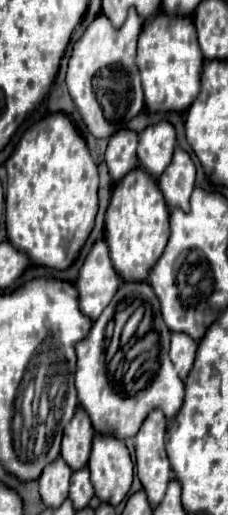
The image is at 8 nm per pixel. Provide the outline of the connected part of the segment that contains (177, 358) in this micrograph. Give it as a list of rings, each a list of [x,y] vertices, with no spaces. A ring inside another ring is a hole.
[[[172,332],[170,338],[170,360],[174,362],[180,378],[188,376],[188,368],[192,368],[192,360],[196,356],[196,342],[182,332]]]

